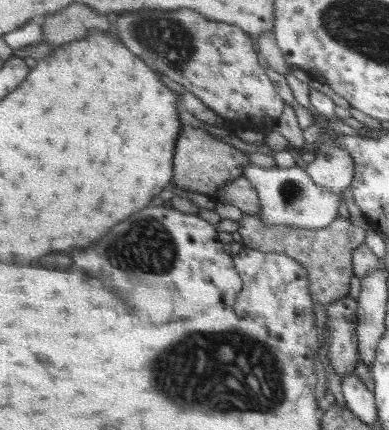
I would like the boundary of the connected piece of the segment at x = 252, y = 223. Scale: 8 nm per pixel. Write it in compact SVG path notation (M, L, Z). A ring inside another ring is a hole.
M244 213L239 220L240 236L243 246L260 250L264 253L282 253L290 258L298 259L307 270L308 280L312 281L312 298L317 303L330 305L348 295L352 272L352 252L365 242L365 230L352 226L344 217L336 217L328 226L319 229L307 229L286 224L268 226L258 214Z

